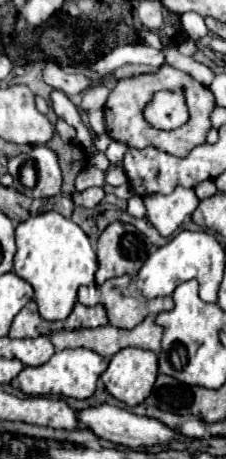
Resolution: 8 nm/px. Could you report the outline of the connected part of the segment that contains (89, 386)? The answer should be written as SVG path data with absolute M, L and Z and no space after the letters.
M63 349L57 351L45 365L25 367L17 379L19 379L19 389L31 397L63 395L73 399L87 399L95 393L97 381L105 369L107 369L107 359L99 357L99 353L91 353L89 349Z

